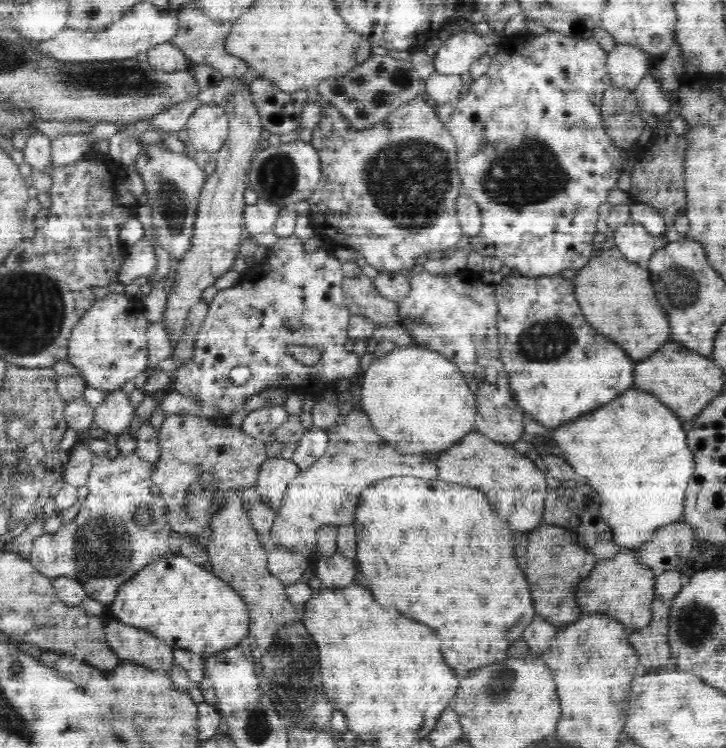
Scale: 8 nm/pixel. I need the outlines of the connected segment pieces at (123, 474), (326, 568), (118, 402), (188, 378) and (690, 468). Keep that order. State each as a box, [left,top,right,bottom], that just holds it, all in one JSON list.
[[28,420,172,605],[315,551,356,588],[93,389,135,433],[173,235,361,418],[551,390,695,550]]

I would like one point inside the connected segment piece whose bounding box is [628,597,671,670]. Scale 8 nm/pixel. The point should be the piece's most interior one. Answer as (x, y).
(651, 642)

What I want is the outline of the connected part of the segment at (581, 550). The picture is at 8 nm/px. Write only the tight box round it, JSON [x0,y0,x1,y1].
[516,524,596,628]

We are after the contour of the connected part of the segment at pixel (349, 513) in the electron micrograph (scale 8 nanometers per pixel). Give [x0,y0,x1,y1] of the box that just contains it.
[266,409,438,558]

